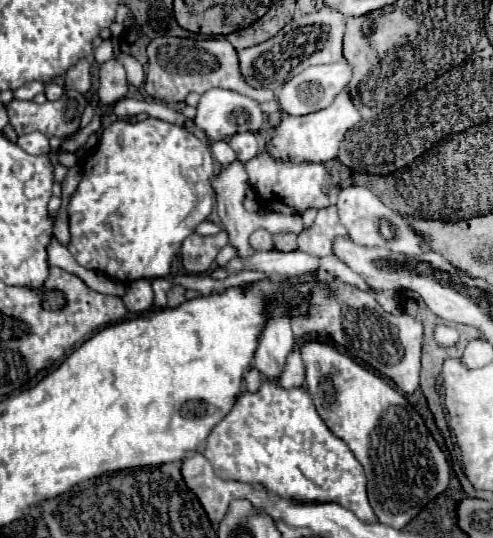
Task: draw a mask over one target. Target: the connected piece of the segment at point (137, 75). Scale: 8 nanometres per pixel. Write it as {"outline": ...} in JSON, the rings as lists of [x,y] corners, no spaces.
{"outline":[[[116,53],[116,59],[128,67],[128,83],[134,85],[134,87],[140,87],[144,83],[144,71],[142,71],[142,65],[130,57],[130,55],[124,55],[124,53]]]}

